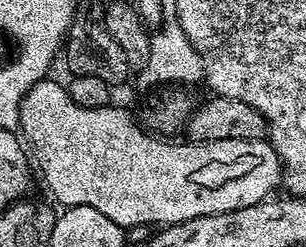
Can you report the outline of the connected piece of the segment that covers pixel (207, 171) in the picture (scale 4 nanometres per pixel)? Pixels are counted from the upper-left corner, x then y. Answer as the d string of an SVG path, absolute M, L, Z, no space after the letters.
M53 78L41 80L27 90L19 106L19 132L35 161L36 171L45 175L45 184L58 205L92 206L128 230L140 224L168 226L227 210L243 210L243 206L255 206L260 200L270 199L276 193L273 191L282 187L281 159L268 139L173 144L177 142L150 134L134 113L133 116L127 109L116 106L79 106L71 98L68 87L64 83L56 84Z

